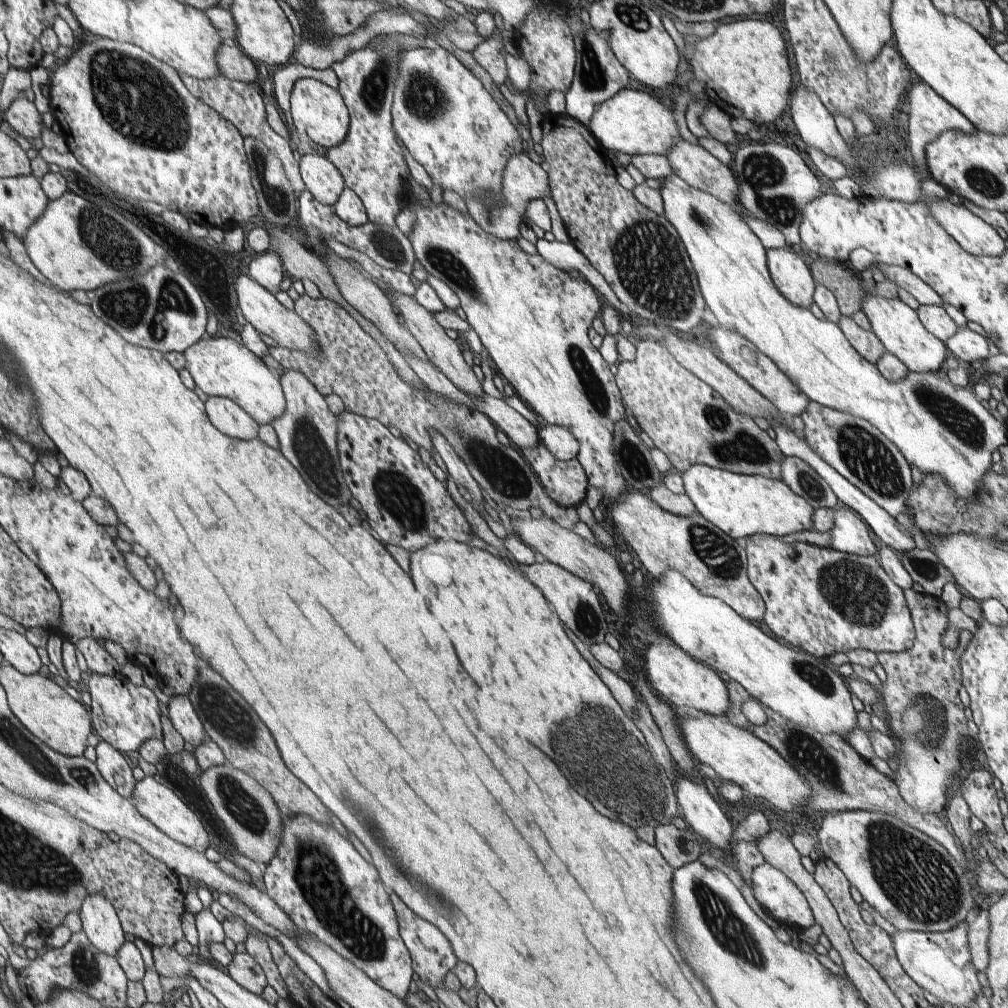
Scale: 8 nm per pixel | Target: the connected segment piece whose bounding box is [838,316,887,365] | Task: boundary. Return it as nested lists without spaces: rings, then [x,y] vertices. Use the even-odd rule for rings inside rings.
[[[841,316],[838,322],[840,330],[845,334],[848,342],[858,351],[858,354],[872,364],[877,364],[887,350],[874,332],[864,330],[853,321],[853,317]]]

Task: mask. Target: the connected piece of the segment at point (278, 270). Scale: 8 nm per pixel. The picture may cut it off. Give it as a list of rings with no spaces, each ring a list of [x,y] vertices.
[[[266,251],[253,258],[248,264],[248,274],[272,293],[279,290],[280,282],[287,276],[282,259],[276,251]]]

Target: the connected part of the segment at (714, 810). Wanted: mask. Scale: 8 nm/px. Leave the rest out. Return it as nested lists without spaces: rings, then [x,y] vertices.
[[[676,778],[678,804],[681,816],[696,835],[720,848],[728,850],[732,840],[732,824],[716,804],[716,799],[708,794],[702,784],[692,782],[692,778]]]

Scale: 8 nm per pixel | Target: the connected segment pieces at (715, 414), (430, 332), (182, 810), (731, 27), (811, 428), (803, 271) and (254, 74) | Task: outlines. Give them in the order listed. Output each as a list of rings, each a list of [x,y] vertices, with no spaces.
[[[645,339],[637,345],[633,361],[621,361],[616,367],[617,384],[626,404],[644,432],[650,446],[666,454],[674,470],[683,473],[693,465],[708,465],[741,475],[762,475],[780,479],[783,475],[782,461],[786,456],[781,451],[771,430],[762,428],[753,416],[733,409],[711,386],[700,380],[693,372],[682,366],[675,356],[658,340]]]
[[[394,291],[394,294],[386,296],[391,300],[394,308],[398,308],[399,314],[404,316],[405,325],[410,329],[414,338],[420,343],[420,346],[424,349],[430,362],[436,368],[440,369],[442,374],[454,383],[456,388],[459,388],[470,397],[482,399],[486,393],[482,389],[481,381],[474,375],[472,367],[469,366],[464,357],[462,357],[462,351],[460,351],[458,344],[454,339],[448,337],[448,334],[444,331],[445,328],[442,328],[442,325],[438,324],[433,313],[428,312],[428,310],[422,307],[420,303],[413,300],[410,295]]]
[[[145,776],[136,781],[130,800],[134,808],[138,809],[143,817],[146,817],[158,830],[173,838],[176,842],[186,845],[199,853],[204,853],[204,826],[198,820],[198,816],[170,790],[158,777]]]
[[[756,18],[744,20],[748,22],[722,24],[711,36],[700,40],[692,59],[685,61],[685,67],[691,66],[696,78],[712,90],[710,98],[716,94],[736,108],[733,116],[742,115],[762,128],[762,124],[782,116],[788,106],[792,88],[790,60],[786,42],[772,22],[752,22]]]
[[[810,401],[807,409],[801,414],[804,421],[804,430],[801,432],[810,448],[825,460],[836,472],[839,472],[846,480],[858,487],[866,496],[881,506],[893,517],[906,512],[907,500],[911,496],[912,482],[911,464],[906,460],[902,451],[873,424],[853,414],[837,411],[836,409],[822,406],[816,401]]]
[[[788,246],[768,250],[768,267],[781,295],[793,305],[809,310],[816,282],[806,262]]]
[[[224,41],[217,56],[219,71],[230,80],[242,80],[243,83],[260,81],[258,68],[236,42]]]

